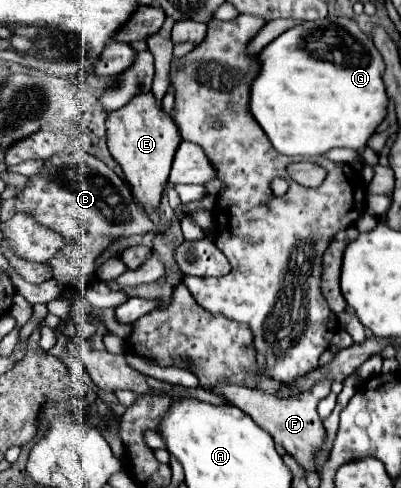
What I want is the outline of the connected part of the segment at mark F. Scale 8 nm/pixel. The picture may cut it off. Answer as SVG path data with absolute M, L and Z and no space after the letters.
M320 382L312 390L302 392L300 396L290 398L290 400L276 398L276 396L266 394L262 390L250 390L244 386L230 386L230 384L220 384L218 388L214 388L214 392L224 394L232 404L236 404L240 410L244 410L260 428L270 432L274 442L282 444L286 448L286 452L292 454L306 472L318 470L316 468L316 454L326 440L326 430L322 426L322 420L318 418L316 406L322 398L326 398L330 394L330 382Z

